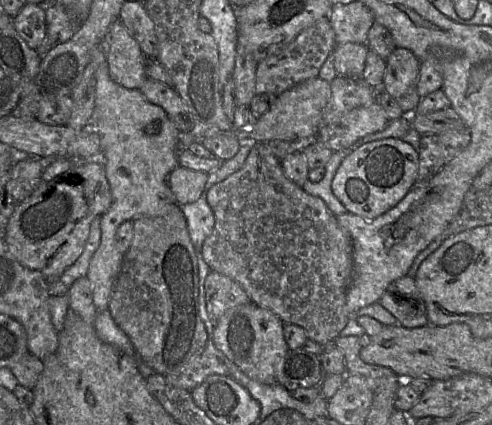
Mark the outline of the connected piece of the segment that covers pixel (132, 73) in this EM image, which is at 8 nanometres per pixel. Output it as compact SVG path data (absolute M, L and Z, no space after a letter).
M118 18L107 32L106 61L112 80L127 89L139 89L147 79L146 57Z

